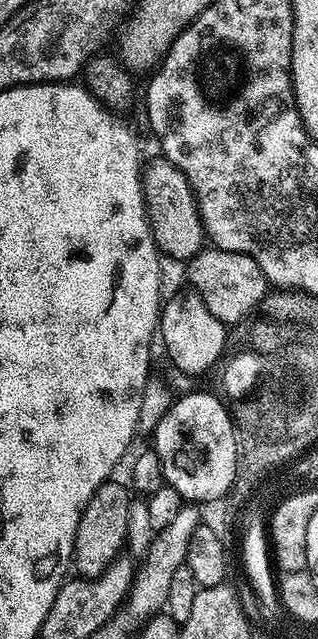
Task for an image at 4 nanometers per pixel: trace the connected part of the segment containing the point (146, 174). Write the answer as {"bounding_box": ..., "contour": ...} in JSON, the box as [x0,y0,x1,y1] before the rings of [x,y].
{"bounding_box":[142,158,206,262],"contour":[[[157,158],[152,165],[142,172],[144,204],[148,207],[148,225],[152,227],[154,242],[165,257],[187,262],[193,260],[206,247],[204,222],[196,205],[196,195],[192,192],[190,182],[178,166],[169,160]]]}

